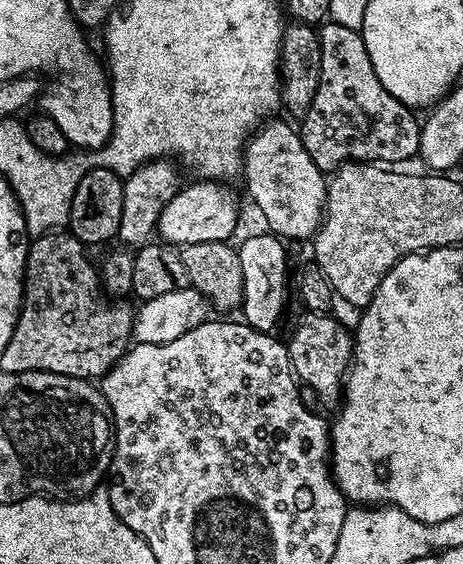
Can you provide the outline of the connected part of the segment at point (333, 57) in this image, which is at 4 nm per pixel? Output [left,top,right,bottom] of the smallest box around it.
[301,21,420,173]

